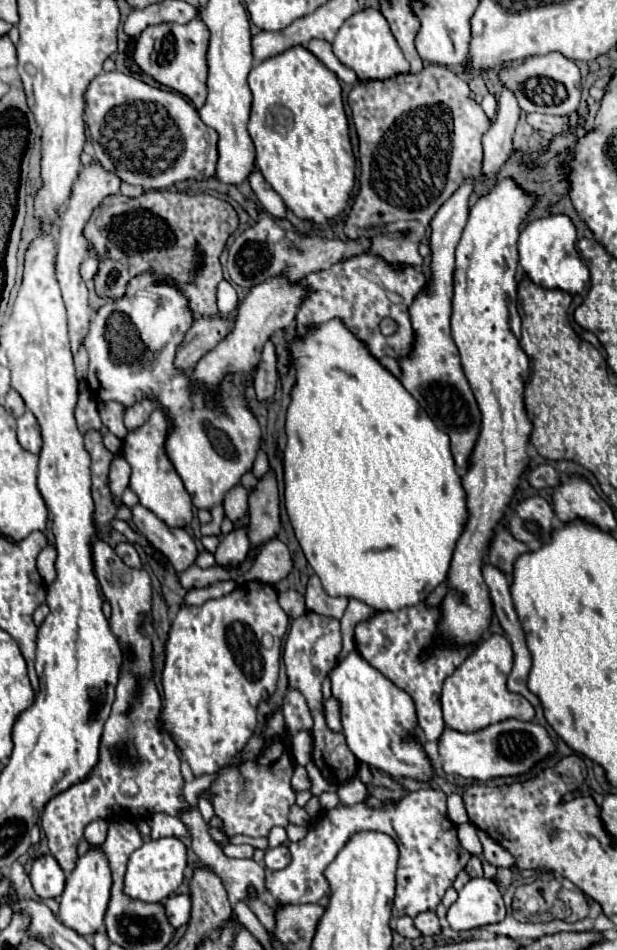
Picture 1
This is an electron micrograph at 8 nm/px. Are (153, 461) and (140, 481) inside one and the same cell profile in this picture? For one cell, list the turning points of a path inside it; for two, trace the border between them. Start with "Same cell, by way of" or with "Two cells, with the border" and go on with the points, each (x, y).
Same cell, by way of (150, 473)

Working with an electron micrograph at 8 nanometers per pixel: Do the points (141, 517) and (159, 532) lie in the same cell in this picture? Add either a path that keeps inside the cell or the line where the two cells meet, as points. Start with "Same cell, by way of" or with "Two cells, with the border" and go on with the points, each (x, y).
Same cell, by way of (149, 522)

